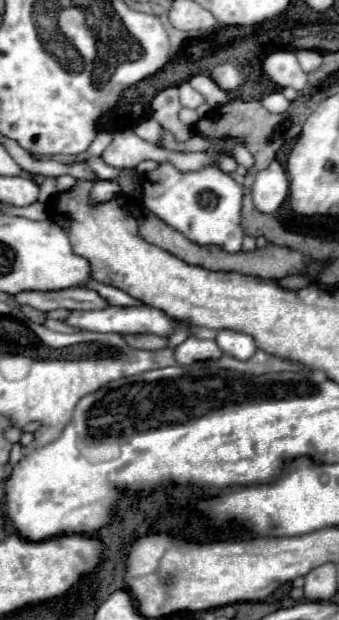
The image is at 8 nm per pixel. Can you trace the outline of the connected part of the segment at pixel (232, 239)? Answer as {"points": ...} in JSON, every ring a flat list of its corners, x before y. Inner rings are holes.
{"points":[[159,164,155,172,143,178,143,204,149,212,185,234,191,242,215,244,229,252,239,252,245,236,241,228,241,198,241,186,213,166,183,174,171,164]]}

